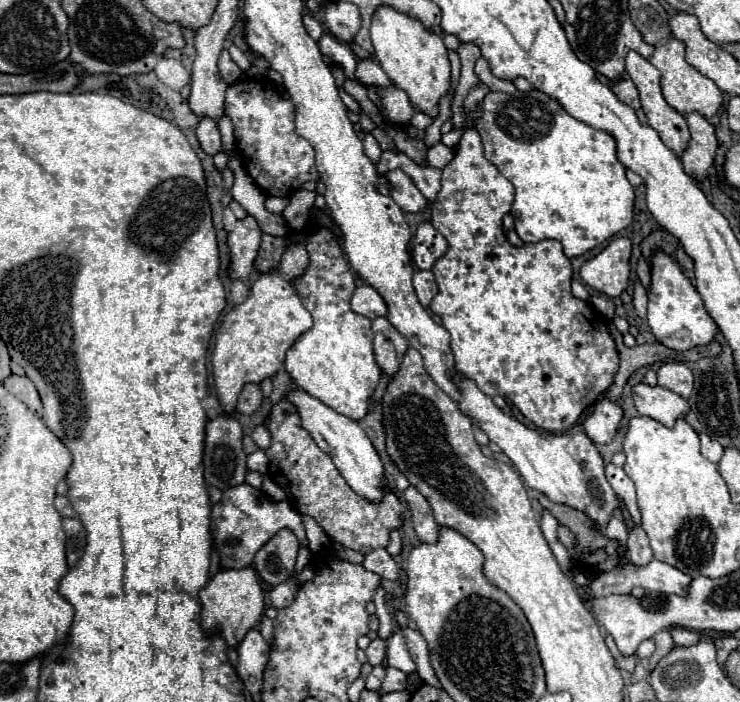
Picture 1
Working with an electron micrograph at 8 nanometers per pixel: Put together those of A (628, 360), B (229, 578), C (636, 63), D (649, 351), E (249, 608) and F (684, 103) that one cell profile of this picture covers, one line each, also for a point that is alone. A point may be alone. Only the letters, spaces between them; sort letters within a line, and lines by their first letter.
A D
B E
C
F

